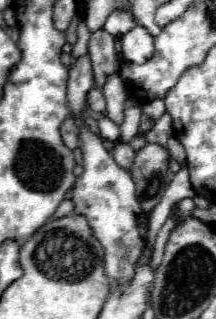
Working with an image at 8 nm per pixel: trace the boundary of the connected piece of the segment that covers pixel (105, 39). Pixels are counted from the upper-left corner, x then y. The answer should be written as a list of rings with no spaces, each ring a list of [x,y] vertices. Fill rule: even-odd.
[[[104,30],[92,32],[92,38],[88,42],[88,52],[92,58],[94,82],[98,88],[102,88],[106,78],[110,74],[116,74],[120,66],[120,60],[116,58],[116,52],[114,52],[114,38]]]

